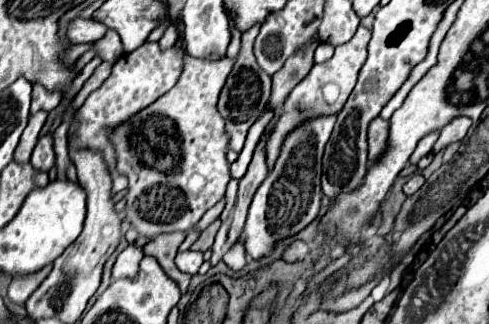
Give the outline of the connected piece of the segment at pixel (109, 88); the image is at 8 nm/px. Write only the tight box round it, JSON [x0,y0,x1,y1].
[68,43,185,193]

